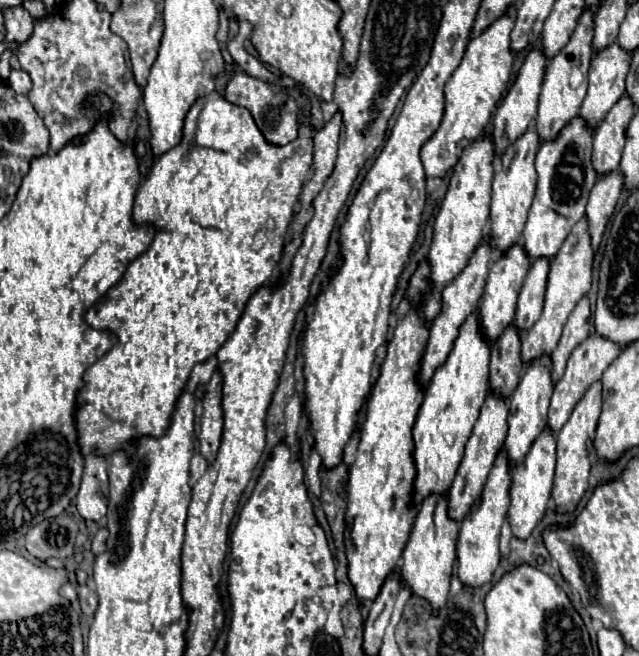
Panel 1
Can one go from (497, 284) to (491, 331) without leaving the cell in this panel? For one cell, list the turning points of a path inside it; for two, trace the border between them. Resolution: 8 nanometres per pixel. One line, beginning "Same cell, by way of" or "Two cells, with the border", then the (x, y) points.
Same cell, by way of (501, 292), (489, 317)

